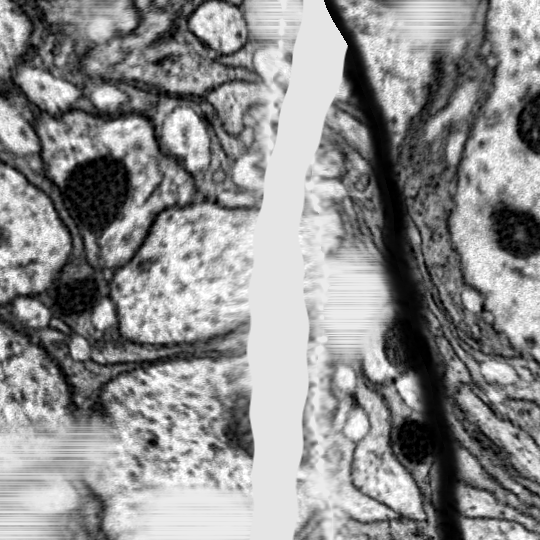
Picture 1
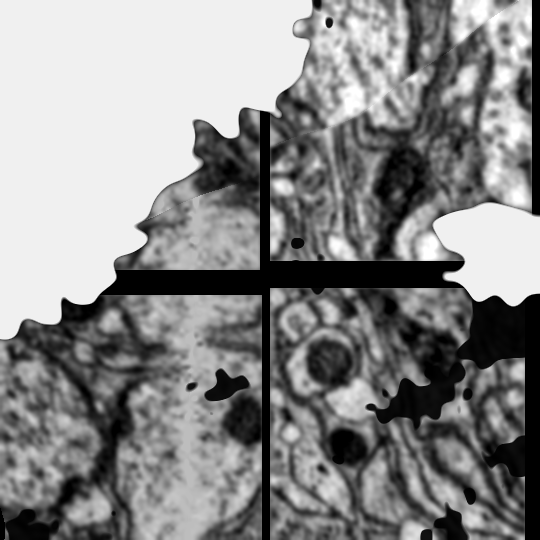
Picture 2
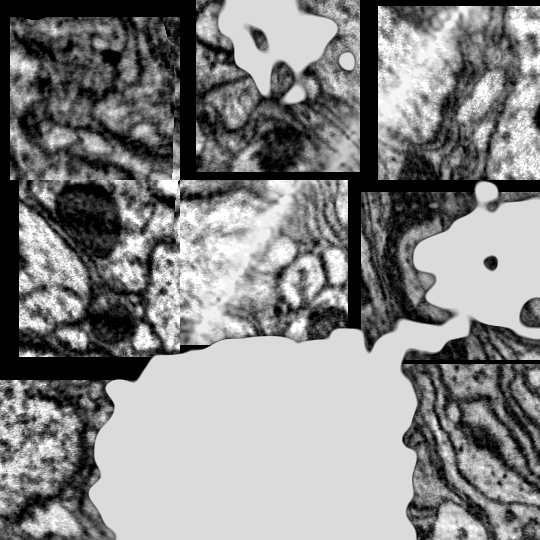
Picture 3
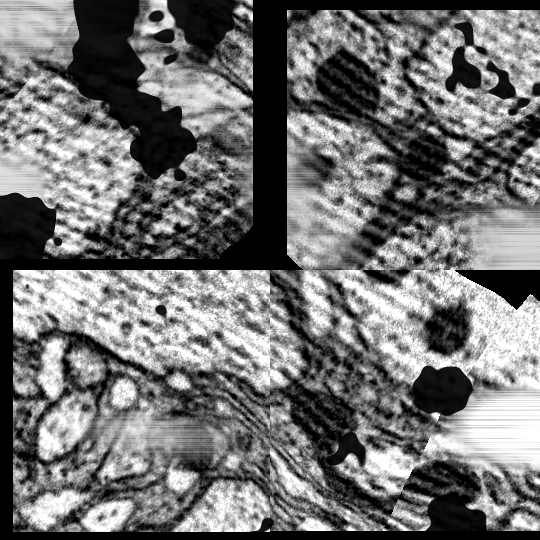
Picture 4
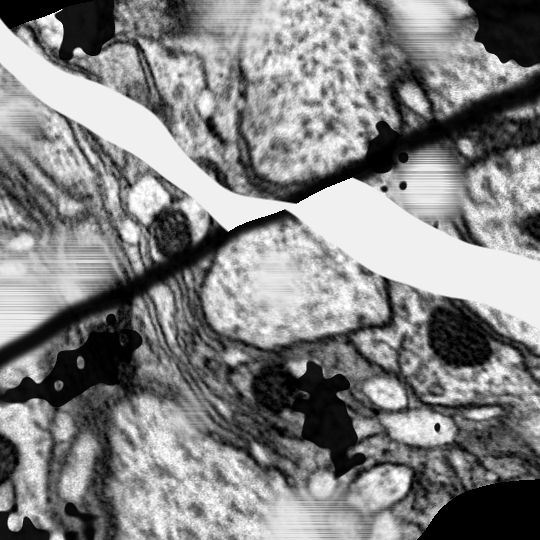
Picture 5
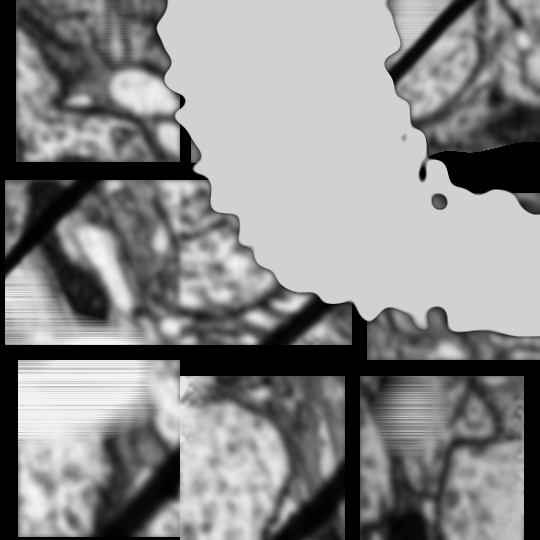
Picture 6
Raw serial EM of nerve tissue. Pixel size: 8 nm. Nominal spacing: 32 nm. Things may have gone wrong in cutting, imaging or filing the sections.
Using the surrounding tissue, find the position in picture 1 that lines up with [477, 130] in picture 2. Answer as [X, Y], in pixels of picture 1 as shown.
[461, 168]

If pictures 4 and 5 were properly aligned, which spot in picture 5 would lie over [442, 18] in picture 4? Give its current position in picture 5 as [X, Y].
[321, 341]

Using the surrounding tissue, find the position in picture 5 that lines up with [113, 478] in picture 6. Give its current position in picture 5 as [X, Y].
[102, 485]

